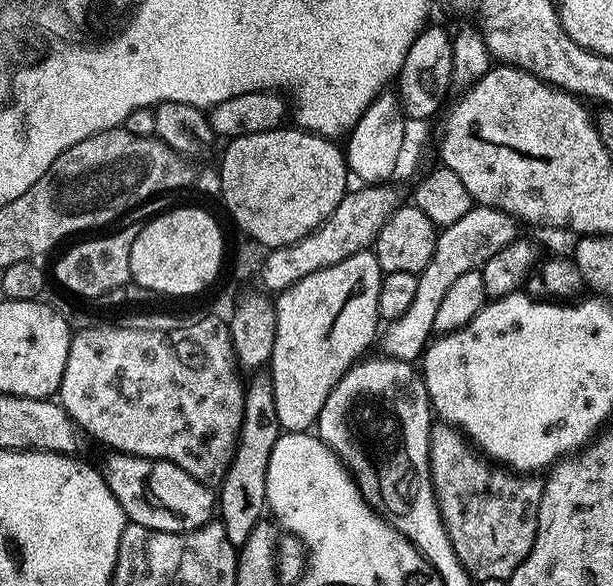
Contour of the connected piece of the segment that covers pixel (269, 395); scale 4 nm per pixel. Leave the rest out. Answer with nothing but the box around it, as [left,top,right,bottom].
[218,370,282,546]

